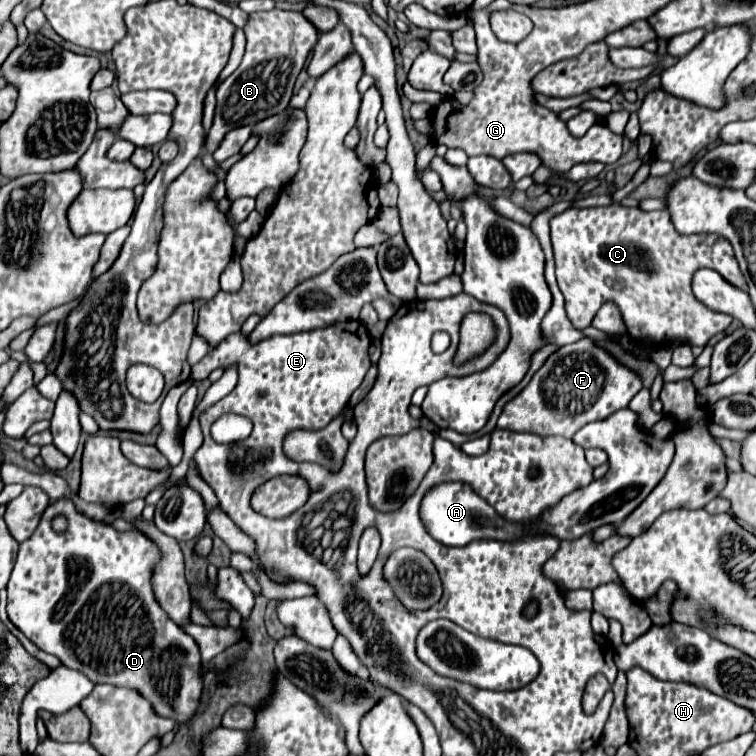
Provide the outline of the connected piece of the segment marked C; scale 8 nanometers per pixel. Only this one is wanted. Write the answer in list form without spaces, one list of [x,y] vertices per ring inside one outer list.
[[[611,205],[611,207],[589,207],[589,209],[567,209],[555,215],[551,221],[551,243],[555,253],[555,275],[559,289],[565,297],[565,311],[575,327],[591,325],[597,309],[605,301],[615,301],[627,333],[635,341],[651,339],[653,345],[665,345],[673,339],[685,339],[689,345],[705,345],[713,335],[727,329],[733,321],[731,315],[715,313],[701,305],[691,293],[691,277],[701,267],[715,269],[735,287],[747,291],[743,275],[733,257],[731,243],[719,235],[681,235],[671,221],[667,211],[643,211],[639,207]]]

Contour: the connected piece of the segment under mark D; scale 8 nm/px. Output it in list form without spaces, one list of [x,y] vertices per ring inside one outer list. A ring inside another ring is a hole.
[[[59,499],[45,509],[37,531],[19,545],[15,567],[7,583],[7,615],[39,649],[57,655],[63,665],[85,673],[93,683],[137,689],[153,703],[153,709],[161,713],[161,717],[187,721],[195,713],[201,695],[201,659],[195,641],[167,617],[153,595],[151,577],[159,561],[161,551],[143,533],[119,533],[111,525],[79,513],[73,501]],[[59,515],[67,519],[63,533],[57,533],[51,525]]]

